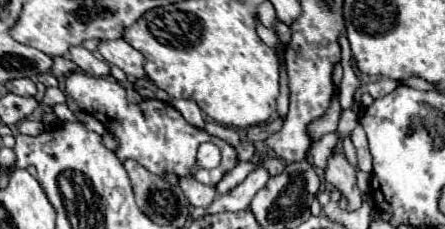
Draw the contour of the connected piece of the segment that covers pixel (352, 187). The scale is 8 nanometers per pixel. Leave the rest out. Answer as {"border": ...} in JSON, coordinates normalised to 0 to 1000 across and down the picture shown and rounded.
{"border":[[[760,646],[746,664],[737,690],[737,716],[728,734],[733,795],[760,821],[778,873],[782,873],[782,917],[800,917],[813,882],[813,847],[800,812],[800,734],[782,707],[778,672],[769,672]]]}

